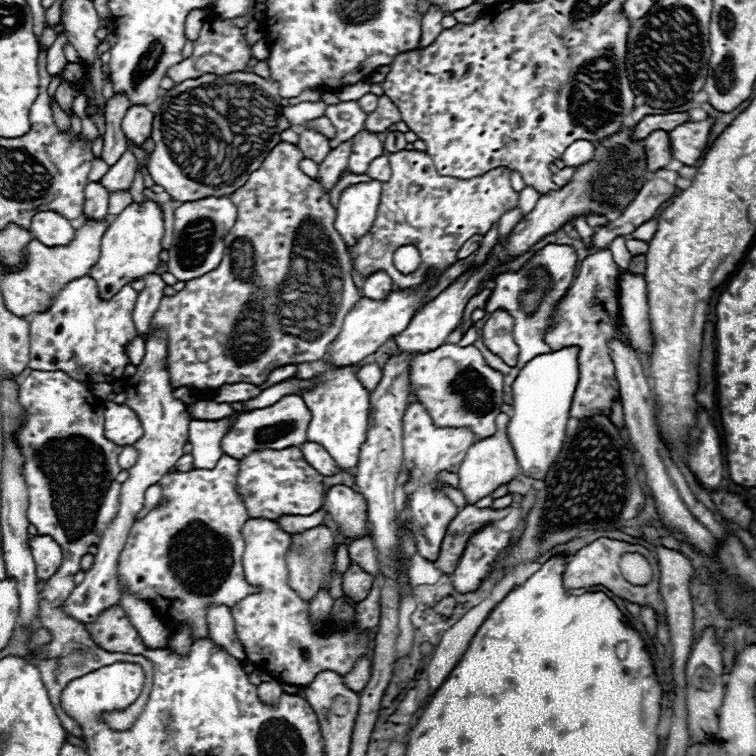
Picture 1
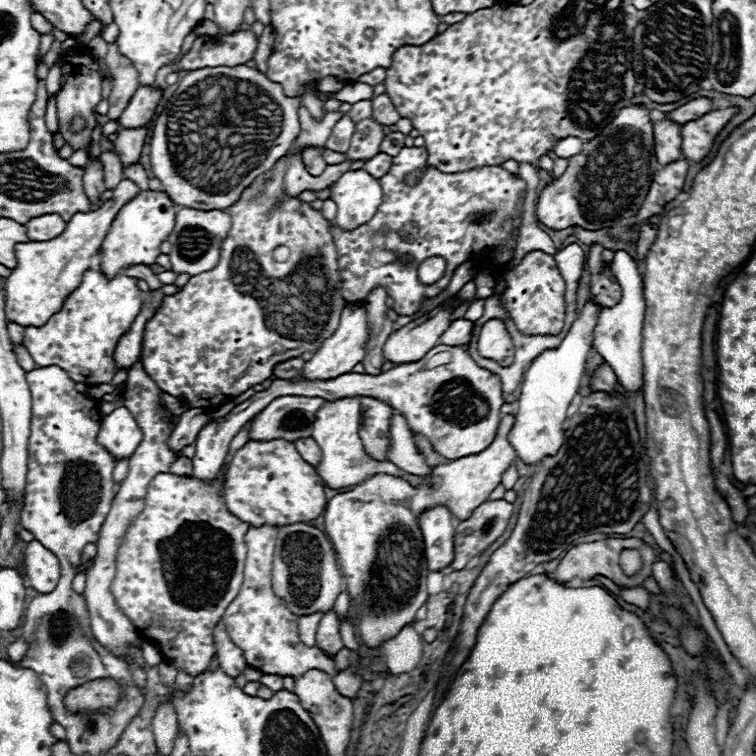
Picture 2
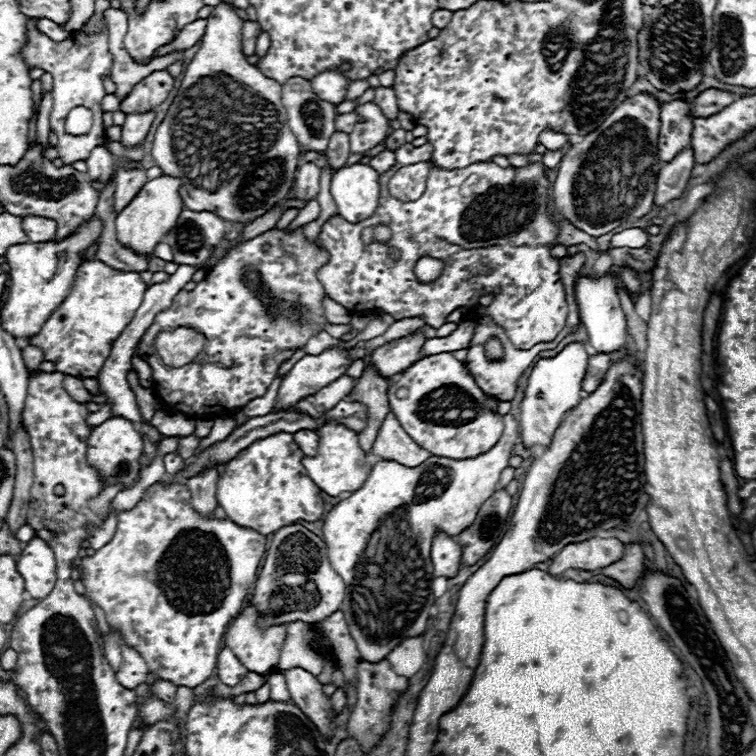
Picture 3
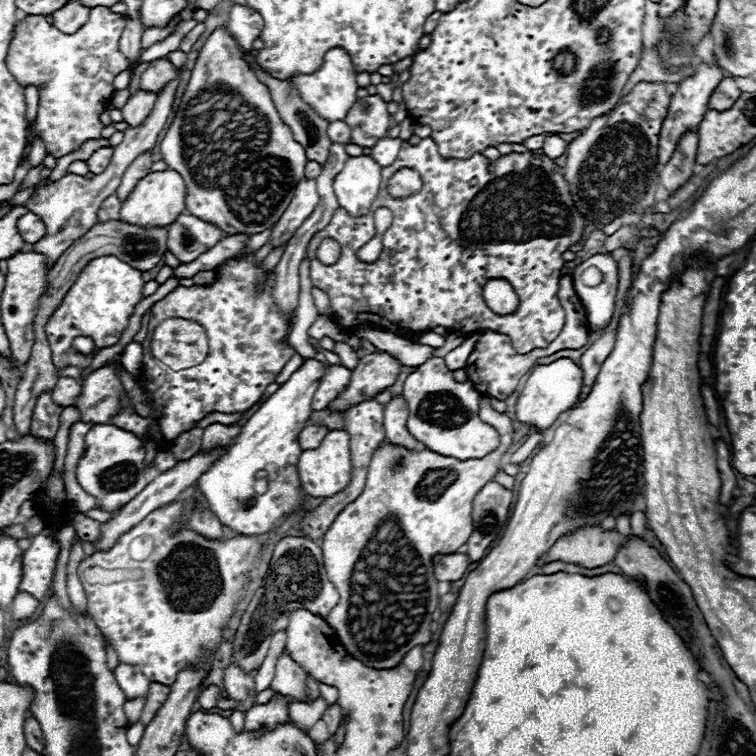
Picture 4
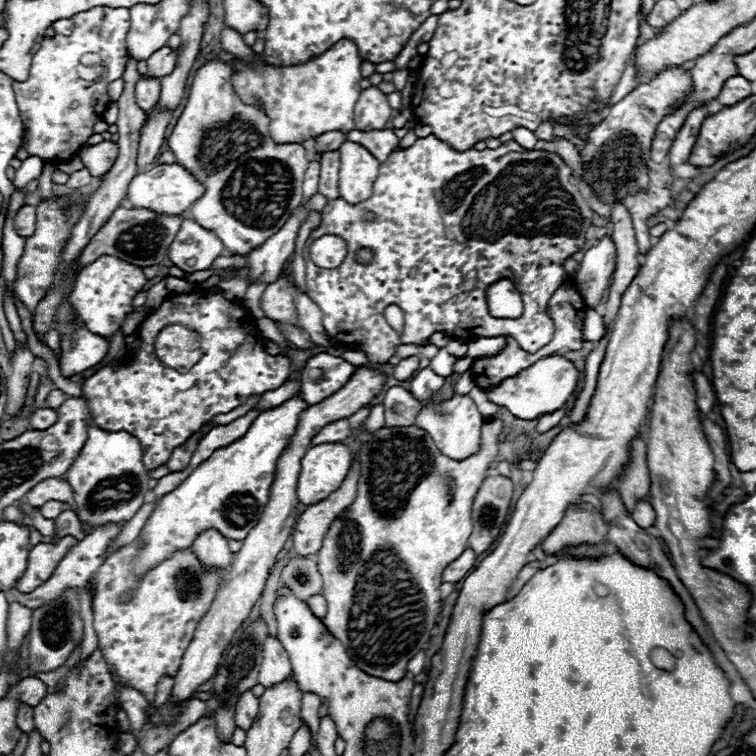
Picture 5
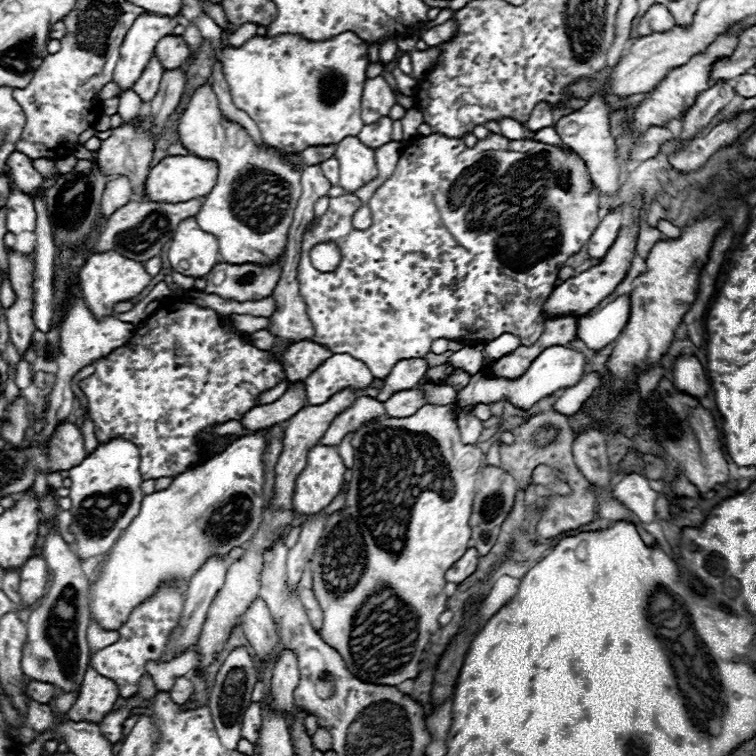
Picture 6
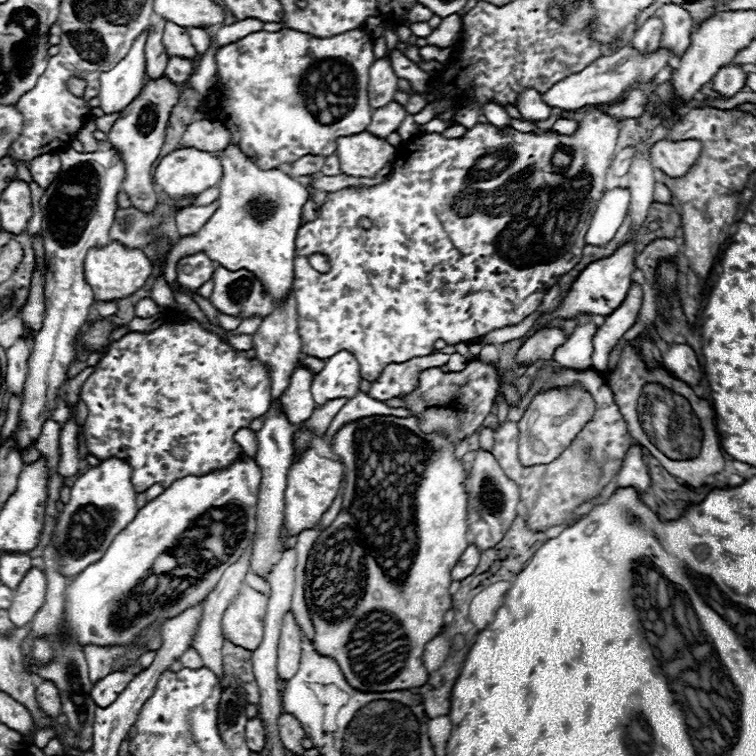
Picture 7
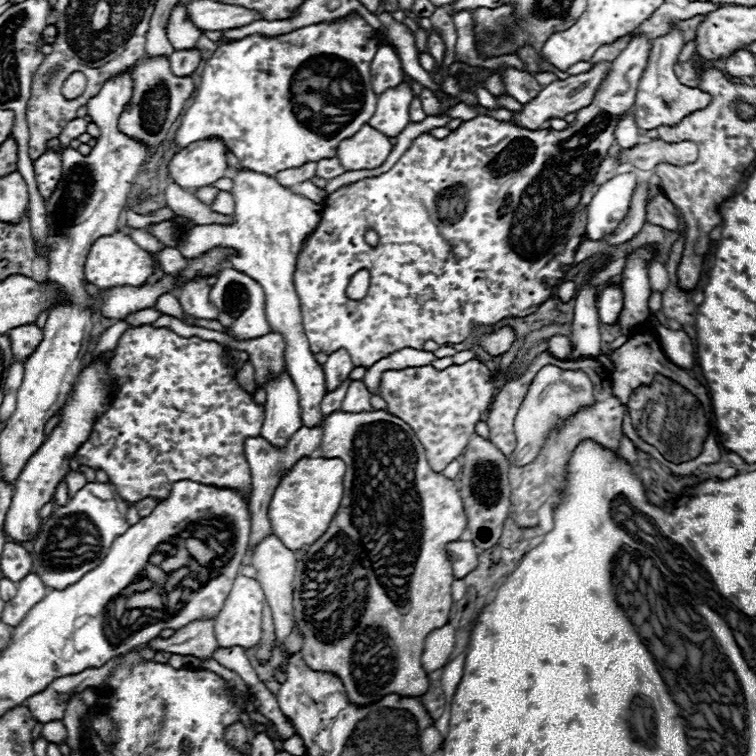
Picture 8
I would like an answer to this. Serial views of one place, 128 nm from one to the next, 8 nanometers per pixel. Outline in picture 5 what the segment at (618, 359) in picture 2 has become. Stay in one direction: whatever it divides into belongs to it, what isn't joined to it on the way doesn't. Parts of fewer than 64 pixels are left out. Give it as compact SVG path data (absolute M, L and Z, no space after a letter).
M604 236L596 246L592 246L576 270L576 284L590 308L596 308L604 296L610 276L616 270L616 246L612 238Z

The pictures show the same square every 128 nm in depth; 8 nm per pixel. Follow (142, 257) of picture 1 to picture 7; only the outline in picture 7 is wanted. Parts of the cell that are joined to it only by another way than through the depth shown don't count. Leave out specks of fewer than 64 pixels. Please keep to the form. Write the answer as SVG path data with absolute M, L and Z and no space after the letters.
M180 148L170 152L168 156L164 156L154 172L154 184L156 190L166 194L170 200L178 200L178 198L188 198L188 196L198 196L202 194L206 188L216 186L222 178L222 164L218 160L218 156L210 154L210 152L202 152L196 148Z

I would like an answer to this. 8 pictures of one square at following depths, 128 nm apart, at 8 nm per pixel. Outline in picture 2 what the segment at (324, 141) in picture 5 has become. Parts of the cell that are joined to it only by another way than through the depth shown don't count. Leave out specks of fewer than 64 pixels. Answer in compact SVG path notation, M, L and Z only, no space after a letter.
M360 100L360 102L352 104L350 116L352 116L352 120L356 120L356 122L360 122L360 120L364 120L364 118L370 118L370 116L372 116L372 100Z

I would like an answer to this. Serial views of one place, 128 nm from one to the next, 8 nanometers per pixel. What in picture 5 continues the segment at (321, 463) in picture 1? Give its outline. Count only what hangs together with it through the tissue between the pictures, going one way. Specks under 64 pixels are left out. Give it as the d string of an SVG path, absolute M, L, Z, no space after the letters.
M342 418L342 420L336 420L336 422L324 426L324 428L312 438L310 446L324 444L324 442L328 442L328 440L346 440L348 434L350 434L350 424L348 424L346 418Z

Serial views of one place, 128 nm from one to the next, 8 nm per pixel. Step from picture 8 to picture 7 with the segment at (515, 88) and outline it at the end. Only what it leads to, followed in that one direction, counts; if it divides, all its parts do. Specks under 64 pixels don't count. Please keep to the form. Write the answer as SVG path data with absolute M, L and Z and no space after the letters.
M530 88L530 90L524 90L522 96L518 98L518 110L522 118L528 122L542 122L542 120L548 120L552 108L544 104L542 96L536 90Z

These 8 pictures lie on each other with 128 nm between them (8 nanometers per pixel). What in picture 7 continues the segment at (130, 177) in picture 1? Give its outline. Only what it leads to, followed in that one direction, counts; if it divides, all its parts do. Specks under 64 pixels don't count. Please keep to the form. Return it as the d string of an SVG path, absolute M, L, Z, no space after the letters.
M154 20L154 32L150 32L146 40L146 76L148 80L156 80L164 74L168 54L162 46L162 32L164 32L166 20Z

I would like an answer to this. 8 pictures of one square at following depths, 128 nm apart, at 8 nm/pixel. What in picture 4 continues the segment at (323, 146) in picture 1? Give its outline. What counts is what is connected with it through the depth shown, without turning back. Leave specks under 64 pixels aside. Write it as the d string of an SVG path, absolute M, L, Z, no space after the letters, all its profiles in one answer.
M302 178L296 186L294 198L290 202L290 206L286 208L286 212L282 214L282 218L276 222L274 230L272 230L272 244L278 246L286 240L292 238L292 234L296 232L296 228L312 214L312 210L318 204L318 192L316 192L316 180L314 178Z

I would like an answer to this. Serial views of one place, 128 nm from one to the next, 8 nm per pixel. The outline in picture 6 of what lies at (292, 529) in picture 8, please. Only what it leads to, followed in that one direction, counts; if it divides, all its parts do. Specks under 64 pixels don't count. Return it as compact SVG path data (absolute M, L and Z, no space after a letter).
M314 446L308 452L306 468L296 478L294 510L316 514L326 508L342 488L346 466L334 446Z

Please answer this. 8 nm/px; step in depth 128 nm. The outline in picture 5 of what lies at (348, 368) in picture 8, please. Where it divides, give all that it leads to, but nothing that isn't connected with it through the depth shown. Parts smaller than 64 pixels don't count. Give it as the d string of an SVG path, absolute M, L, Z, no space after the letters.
M316 354L312 356L302 370L302 396L308 404L318 404L332 396L332 392L340 390L356 370L354 364L344 358L332 354Z

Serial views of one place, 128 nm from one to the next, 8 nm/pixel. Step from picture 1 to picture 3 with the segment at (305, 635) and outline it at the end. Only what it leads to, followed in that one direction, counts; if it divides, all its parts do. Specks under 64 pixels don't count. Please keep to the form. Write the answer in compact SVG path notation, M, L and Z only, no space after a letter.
M246 600L242 612L228 624L226 634L224 634L224 644L228 648L232 648L232 652L236 652L238 660L252 672L256 674L266 674L278 668L278 660L280 660L280 652L282 646L286 642L286 628L288 624L276 624L270 628L260 628L258 626L260 620L260 612L256 610L256 606L250 604L250 600Z

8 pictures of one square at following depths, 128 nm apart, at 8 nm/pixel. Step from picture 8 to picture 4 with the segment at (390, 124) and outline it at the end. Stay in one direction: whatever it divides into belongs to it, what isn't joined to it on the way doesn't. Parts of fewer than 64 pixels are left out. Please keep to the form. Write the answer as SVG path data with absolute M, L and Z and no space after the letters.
M384 138L384 140L380 140L380 144L376 144L376 148L372 148L372 158L382 168L388 166L388 164L392 164L396 160L400 144L402 144L400 138Z

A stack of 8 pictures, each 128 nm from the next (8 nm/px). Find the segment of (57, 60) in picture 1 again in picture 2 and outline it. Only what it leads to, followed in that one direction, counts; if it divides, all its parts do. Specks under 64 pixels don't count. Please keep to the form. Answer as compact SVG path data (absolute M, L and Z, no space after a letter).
M54 64L50 70L48 70L48 76L46 76L46 90L48 94L56 94L60 90L60 78L62 78L62 70L58 64Z

